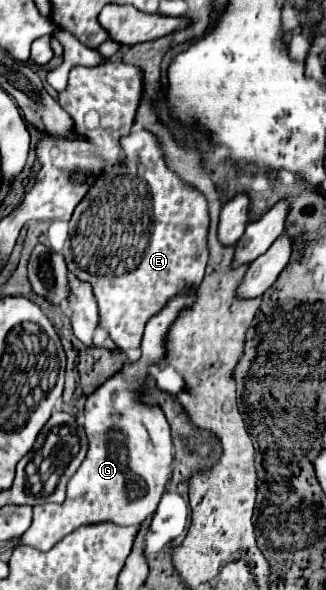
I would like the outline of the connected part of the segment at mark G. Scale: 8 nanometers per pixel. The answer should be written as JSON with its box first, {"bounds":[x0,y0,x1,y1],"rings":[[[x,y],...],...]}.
{"bounds":[17,288,197,550],"rings":[[[187,288],[187,292],[173,296],[165,304],[161,312],[157,312],[145,326],[143,342],[141,342],[141,358],[137,362],[125,364],[117,374],[113,374],[105,384],[101,384],[85,404],[85,430],[89,436],[89,452],[79,470],[73,474],[73,480],[67,484],[67,498],[63,504],[37,504],[33,506],[33,522],[29,530],[17,538],[19,544],[31,546],[37,550],[51,550],[57,542],[61,542],[67,534],[77,530],[85,524],[95,524],[103,520],[111,520],[119,526],[133,526],[141,524],[147,516],[151,516],[157,510],[157,504],[167,488],[169,476],[171,476],[171,460],[173,460],[173,442],[171,442],[171,428],[169,422],[157,404],[149,404],[147,398],[147,380],[149,380],[149,368],[157,366],[165,360],[165,336],[169,334],[169,328],[173,328],[173,320],[181,316],[185,308],[191,308],[197,302],[197,288]]]}

